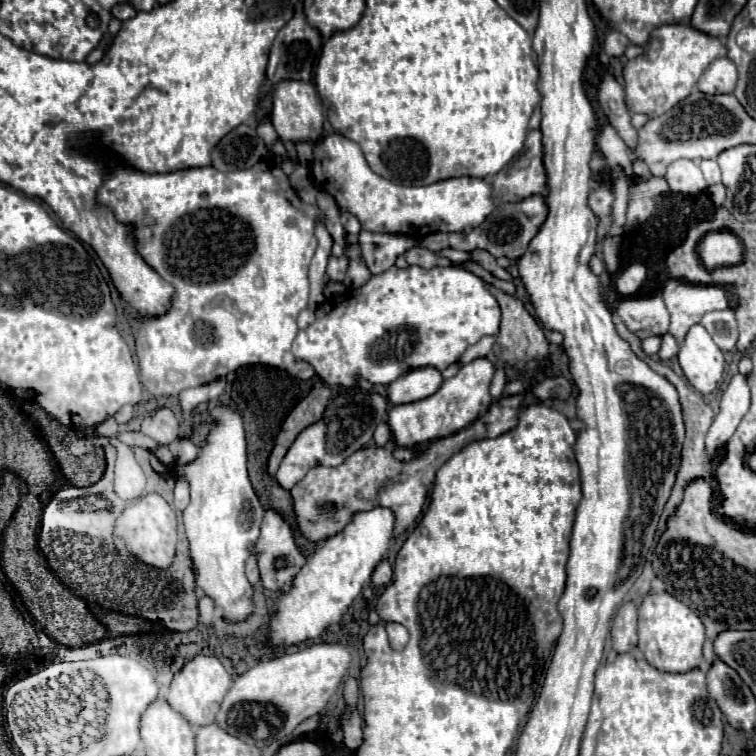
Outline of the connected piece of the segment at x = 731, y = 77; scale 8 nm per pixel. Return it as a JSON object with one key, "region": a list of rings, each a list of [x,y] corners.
{"region":[[[723,57],[723,59],[715,59],[715,63],[711,63],[711,67],[707,67],[707,71],[701,75],[697,89],[707,93],[707,95],[719,95],[719,93],[733,93],[737,83],[737,65]]]}

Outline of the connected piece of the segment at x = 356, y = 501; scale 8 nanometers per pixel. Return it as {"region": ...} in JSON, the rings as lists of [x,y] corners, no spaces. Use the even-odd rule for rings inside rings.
{"region":[[[505,397],[499,401],[501,409],[489,409],[483,417],[479,417],[475,423],[465,427],[463,431],[425,443],[425,451],[411,459],[411,461],[397,461],[389,449],[383,447],[363,447],[357,453],[353,453],[349,459],[345,459],[339,467],[313,467],[309,469],[307,477],[303,477],[293,489],[293,501],[295,501],[295,513],[301,533],[309,541],[323,541],[335,533],[339,533],[355,515],[355,511],[367,511],[371,507],[389,507],[395,511],[395,533],[405,531],[415,519],[421,515],[423,503],[427,499],[429,489],[433,487],[437,469],[455,453],[459,453],[467,443],[487,439],[487,437],[499,437],[511,427],[515,427],[521,407],[521,397]]]}

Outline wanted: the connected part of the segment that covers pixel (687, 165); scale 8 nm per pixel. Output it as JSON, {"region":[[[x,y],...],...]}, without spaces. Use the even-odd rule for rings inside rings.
{"region":[[[677,159],[677,161],[673,161],[667,167],[665,179],[667,179],[671,191],[679,191],[679,193],[707,189],[707,181],[705,181],[699,165],[695,165],[689,159]]]}

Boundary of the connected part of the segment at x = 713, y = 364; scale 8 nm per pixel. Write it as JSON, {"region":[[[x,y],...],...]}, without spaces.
{"region":[[[695,325],[687,333],[685,345],[679,351],[679,365],[699,393],[711,393],[717,389],[723,377],[725,359],[703,325]]]}

